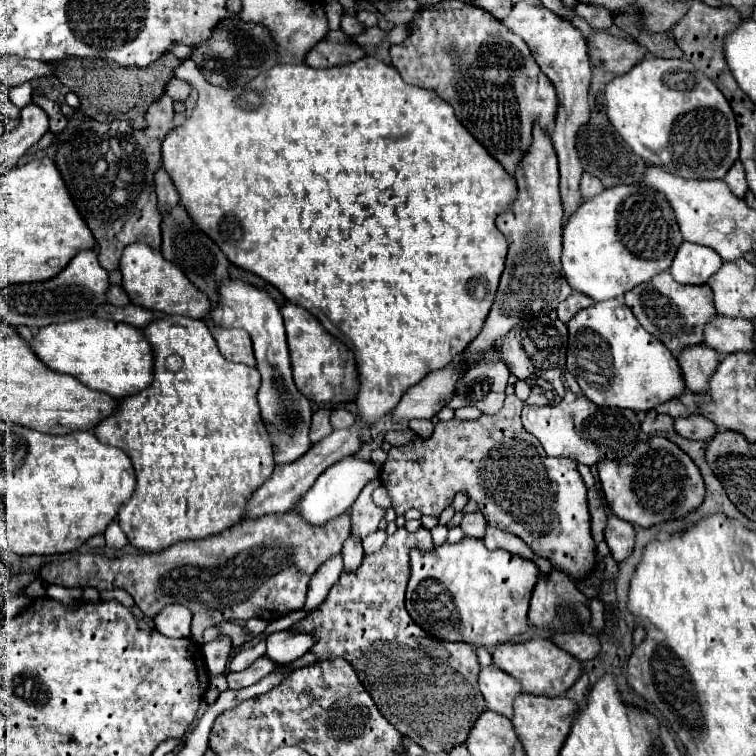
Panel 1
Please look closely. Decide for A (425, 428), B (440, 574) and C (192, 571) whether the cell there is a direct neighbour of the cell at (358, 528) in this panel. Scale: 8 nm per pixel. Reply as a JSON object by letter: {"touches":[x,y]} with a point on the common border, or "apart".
{"A":"apart","B":"apart","C":{"touches":[350,523]}}

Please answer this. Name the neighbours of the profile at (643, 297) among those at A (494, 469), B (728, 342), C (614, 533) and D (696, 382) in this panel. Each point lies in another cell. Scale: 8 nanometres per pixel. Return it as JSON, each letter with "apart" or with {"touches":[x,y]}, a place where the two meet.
{"A":"apart","B":{"touches":[703,327]},"C":"apart","D":{"touches":[688,345]}}

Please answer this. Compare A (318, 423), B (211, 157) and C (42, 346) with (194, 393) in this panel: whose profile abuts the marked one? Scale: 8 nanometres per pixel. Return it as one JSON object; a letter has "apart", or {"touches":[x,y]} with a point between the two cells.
{"A":"apart","B":{"touches":[253,492]},"C":{"touches":[152,366]}}

